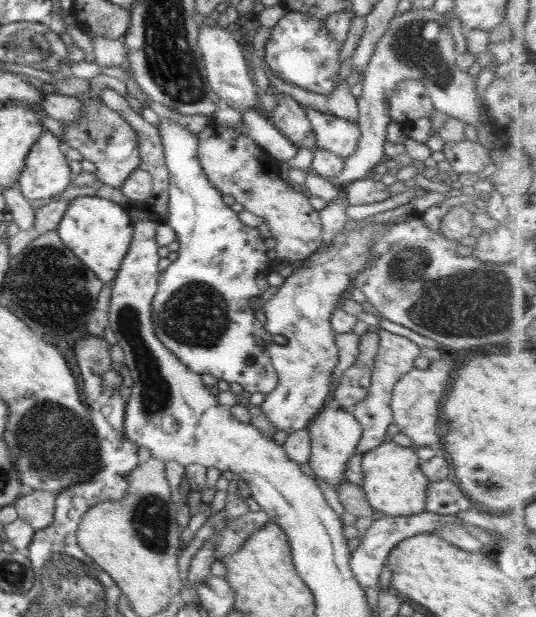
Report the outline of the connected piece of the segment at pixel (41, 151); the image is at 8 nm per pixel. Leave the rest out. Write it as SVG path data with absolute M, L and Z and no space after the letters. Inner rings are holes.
M43 131L25 158L18 180L21 193L28 200L51 198L71 185L71 169L65 160L65 147L50 131Z

